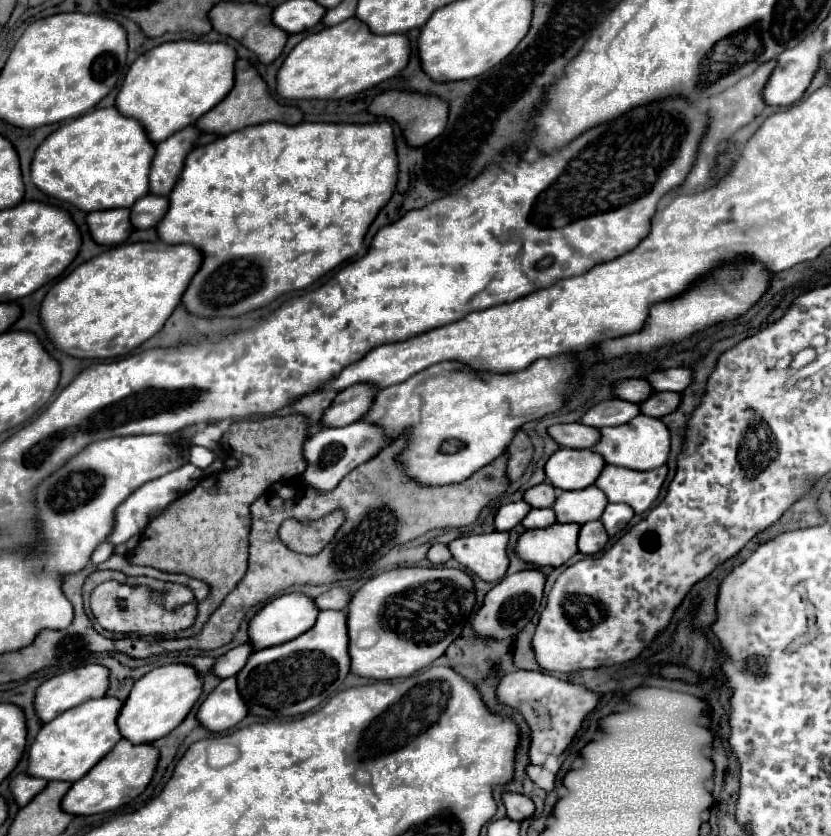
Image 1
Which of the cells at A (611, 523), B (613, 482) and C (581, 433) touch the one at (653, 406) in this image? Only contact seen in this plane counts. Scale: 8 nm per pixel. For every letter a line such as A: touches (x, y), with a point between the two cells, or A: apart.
A: apart
B: apart
C: apart

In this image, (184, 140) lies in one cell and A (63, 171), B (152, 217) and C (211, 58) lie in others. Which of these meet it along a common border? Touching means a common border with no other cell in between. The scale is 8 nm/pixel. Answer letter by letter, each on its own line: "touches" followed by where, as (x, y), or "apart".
A: touches (149, 167)
B: touches (157, 196)
C: touches (174, 133)

